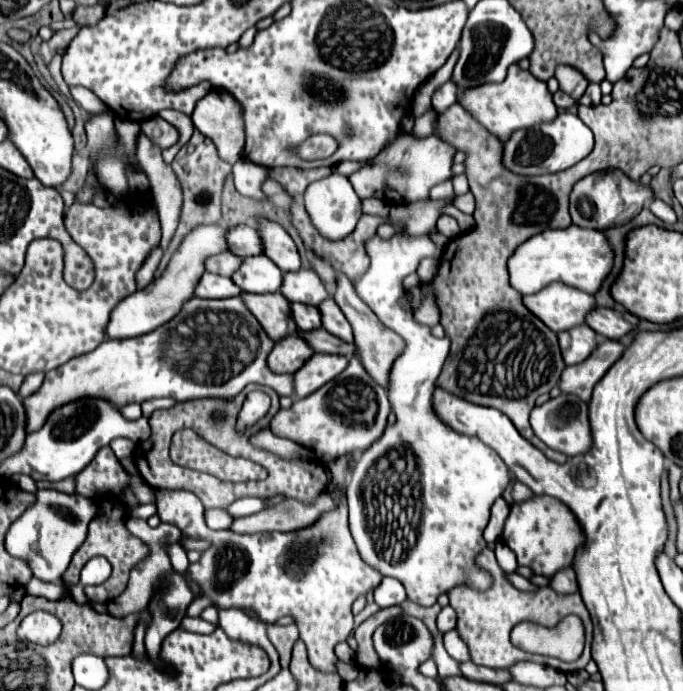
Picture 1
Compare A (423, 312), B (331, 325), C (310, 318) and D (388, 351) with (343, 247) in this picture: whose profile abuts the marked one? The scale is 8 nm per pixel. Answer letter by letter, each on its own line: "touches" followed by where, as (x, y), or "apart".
A: apart
B: apart
C: apart
D: touches (346, 276)

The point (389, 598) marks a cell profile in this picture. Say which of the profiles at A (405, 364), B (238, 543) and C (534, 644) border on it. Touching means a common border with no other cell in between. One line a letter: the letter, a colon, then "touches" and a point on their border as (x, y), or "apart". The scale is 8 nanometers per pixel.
A: touches (400, 582)
B: touches (377, 586)
C: apart

